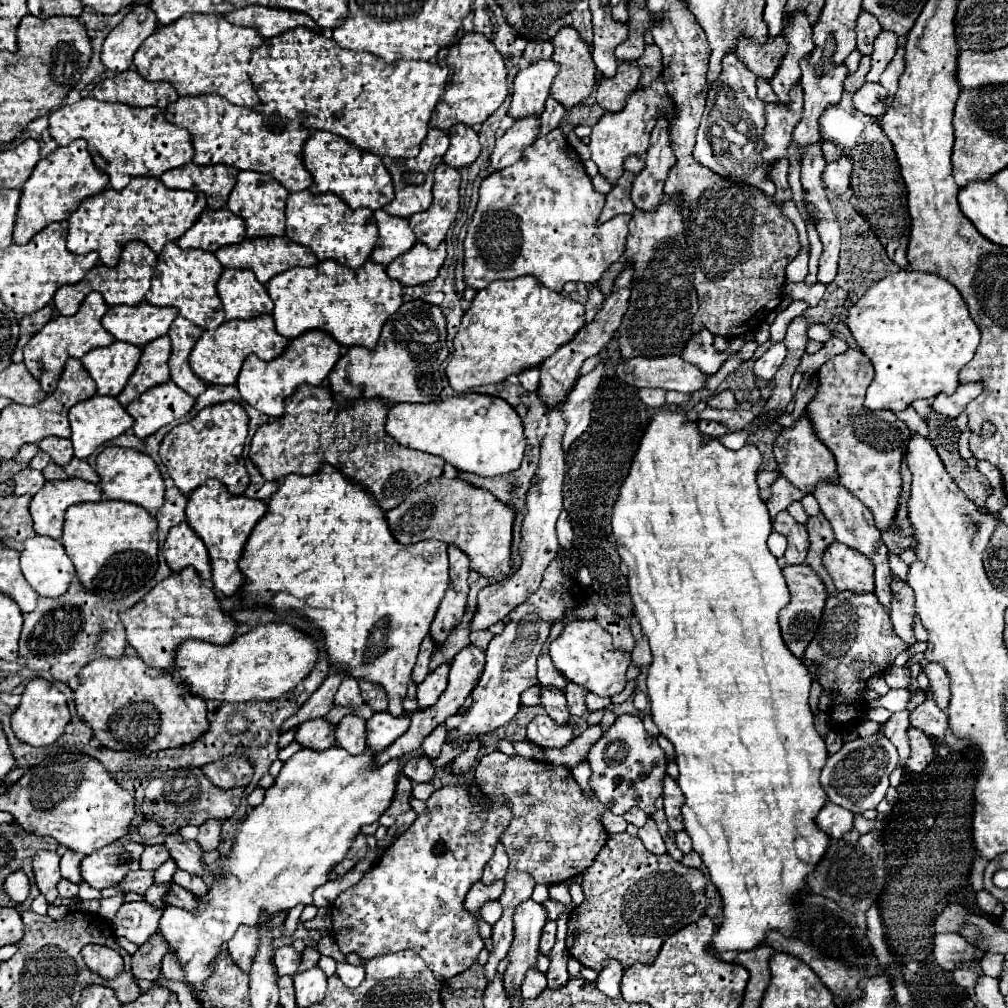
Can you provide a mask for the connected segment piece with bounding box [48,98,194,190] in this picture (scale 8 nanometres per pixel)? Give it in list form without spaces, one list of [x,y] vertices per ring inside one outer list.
[[[82,98],[70,106],[60,106],[48,120],[50,136],[58,146],[68,146],[78,138],[88,142],[94,164],[110,178],[112,190],[122,190],[136,176],[160,178],[166,170],[192,162],[194,156],[190,134],[180,126],[168,124],[160,110],[140,110],[134,106],[120,106],[118,102]]]

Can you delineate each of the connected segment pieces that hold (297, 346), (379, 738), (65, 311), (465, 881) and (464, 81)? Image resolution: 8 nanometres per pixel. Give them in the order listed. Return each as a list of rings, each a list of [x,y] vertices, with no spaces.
[[[310,330],[310,332],[304,332],[300,338],[290,340],[288,348],[284,350],[284,354],[280,358],[264,362],[256,356],[248,356],[240,370],[236,386],[246,404],[254,406],[256,410],[260,410],[272,418],[280,418],[284,414],[284,398],[292,396],[296,392],[296,386],[300,386],[300,384],[322,386],[326,382],[330,370],[338,362],[340,354],[342,354],[342,346],[330,334],[326,334],[322,330]]]
[[[374,714],[368,722],[366,722],[366,746],[374,752],[382,752],[384,748],[388,748],[390,744],[396,742],[396,738],[400,738],[410,726],[410,718],[408,716],[392,716],[392,714]]]
[[[82,280],[78,284],[72,284],[72,286],[62,286],[56,296],[54,296],[54,304],[58,308],[58,312],[62,316],[74,316],[76,310],[80,308],[82,300],[92,292],[92,284]]]
[[[444,786],[436,790],[428,798],[426,806],[430,812],[418,816],[418,820],[402,836],[398,836],[396,842],[380,856],[380,860],[362,876],[362,880],[334,900],[332,938],[342,954],[356,952],[362,960],[400,950],[414,950],[432,970],[436,980],[444,982],[468,970],[484,948],[484,942],[476,930],[476,918],[464,912],[464,894],[474,882],[480,880],[480,874],[488,858],[492,858],[492,850],[500,840],[500,834],[506,830],[508,820],[512,818],[512,810],[506,804],[488,800],[490,810],[484,814],[472,814],[472,798],[464,786]]]
[[[478,32],[466,34],[458,44],[440,50],[438,64],[448,66],[450,78],[446,82],[446,90],[444,90],[444,96],[440,102],[444,106],[444,110],[442,112],[440,112],[440,108],[434,110],[434,114],[438,114],[446,120],[442,126],[434,126],[434,116],[432,116],[432,120],[430,120],[432,128],[448,130],[450,126],[454,126],[458,122],[468,124],[468,126],[482,124],[488,116],[492,116],[502,106],[502,102],[508,96],[504,60],[502,60],[500,52],[494,48],[494,44],[484,38],[484,34],[478,34]]]

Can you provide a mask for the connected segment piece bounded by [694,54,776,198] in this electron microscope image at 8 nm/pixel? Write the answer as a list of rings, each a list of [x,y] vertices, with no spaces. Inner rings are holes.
[[[728,54],[722,62],[722,74],[712,84],[712,90],[708,92],[706,98],[706,110],[696,134],[694,158],[702,166],[714,170],[716,174],[760,188],[766,196],[774,198],[776,188],[768,178],[764,178],[762,158],[760,152],[756,152],[756,148],[760,150],[762,146],[764,126],[766,126],[764,102],[756,98],[756,76],[742,66],[736,54]],[[748,144],[750,144],[750,152],[748,148],[744,152],[744,146]]]

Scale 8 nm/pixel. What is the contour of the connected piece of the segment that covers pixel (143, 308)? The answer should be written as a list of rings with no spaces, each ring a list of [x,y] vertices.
[[[140,302],[136,306],[112,306],[102,318],[102,326],[116,340],[142,348],[154,338],[168,334],[176,316],[176,308],[154,308],[148,302]]]

